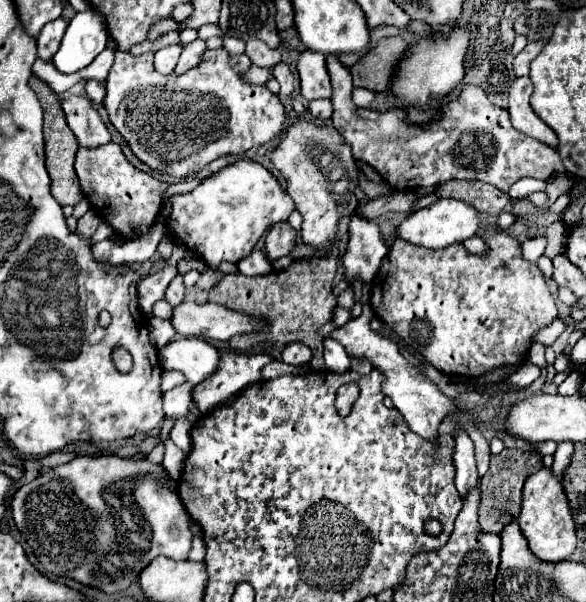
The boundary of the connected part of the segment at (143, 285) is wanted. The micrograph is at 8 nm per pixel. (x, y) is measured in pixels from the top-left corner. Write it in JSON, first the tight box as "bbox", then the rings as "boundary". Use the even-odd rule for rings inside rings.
{"bbox":[138,258,178,318],"boundary":[[[170,258],[166,262],[166,266],[146,278],[140,280],[140,286],[138,286],[138,308],[142,314],[146,314],[146,318],[152,318],[152,306],[164,298],[164,290],[168,288],[168,284],[174,280],[174,276],[178,274],[176,272],[176,262],[174,258]]]}

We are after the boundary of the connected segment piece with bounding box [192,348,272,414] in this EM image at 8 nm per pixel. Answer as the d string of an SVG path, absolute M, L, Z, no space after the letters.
M220 348L218 354L222 354L222 368L192 390L192 402L202 414L212 406L228 404L242 388L262 380L262 368L272 362L270 354L246 354L230 348Z

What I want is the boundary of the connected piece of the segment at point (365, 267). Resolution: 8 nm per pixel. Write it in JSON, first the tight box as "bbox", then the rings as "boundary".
{"bbox":[342,216,388,286],"boundary":[[[352,216],[348,236],[350,236],[348,248],[346,254],[342,256],[346,282],[352,286],[352,282],[360,278],[362,284],[368,284],[374,280],[380,262],[388,252],[380,228],[376,222],[370,222],[360,216]]]}

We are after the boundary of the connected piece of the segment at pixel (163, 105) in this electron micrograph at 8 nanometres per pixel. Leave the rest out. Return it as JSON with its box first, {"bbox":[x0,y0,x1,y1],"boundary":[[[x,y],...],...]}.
{"bbox":[104,48,286,178],"boundary":[[[224,48],[206,50],[202,62],[180,76],[158,74],[152,62],[152,52],[146,52],[142,56],[132,56],[130,52],[116,52],[114,64],[106,80],[108,92],[104,100],[104,108],[108,110],[114,128],[128,142],[134,156],[152,170],[176,178],[188,178],[220,156],[244,154],[246,150],[262,146],[264,142],[280,134],[286,118],[284,106],[278,96],[272,94],[266,86],[250,86],[240,80],[240,72],[246,72],[252,64],[244,54],[232,56]]]}

